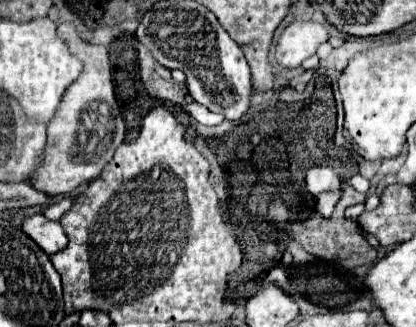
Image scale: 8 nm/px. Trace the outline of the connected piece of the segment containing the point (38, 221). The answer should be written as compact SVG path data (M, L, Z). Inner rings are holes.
M33 215L29 219L23 221L21 229L47 253L55 253L61 251L63 247L67 247L67 235L63 231L63 227L57 221L49 221L43 215Z

